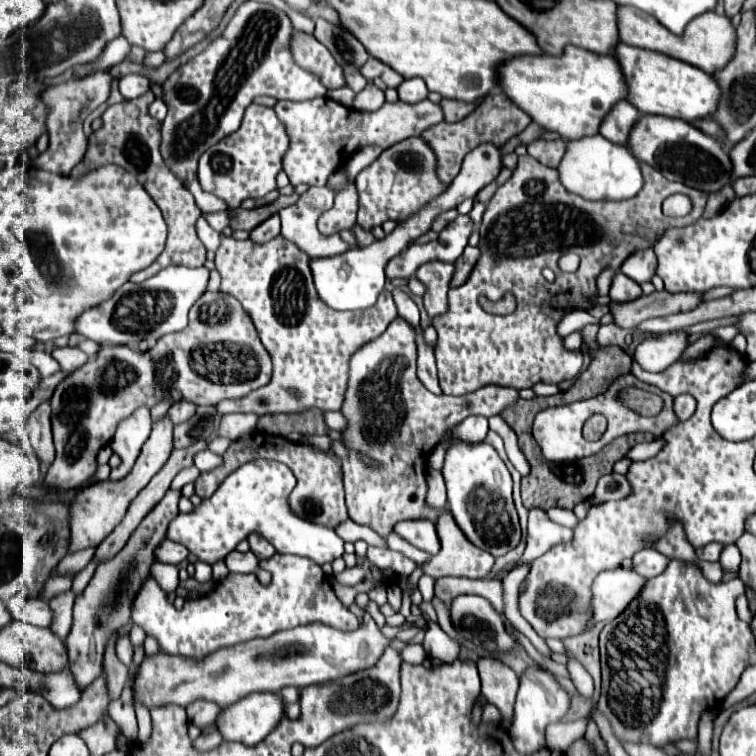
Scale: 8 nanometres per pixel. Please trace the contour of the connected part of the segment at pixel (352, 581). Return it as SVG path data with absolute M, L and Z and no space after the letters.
M346 568L343 572L334 575L335 579L343 585L355 586L364 580L364 571L357 571L356 568Z

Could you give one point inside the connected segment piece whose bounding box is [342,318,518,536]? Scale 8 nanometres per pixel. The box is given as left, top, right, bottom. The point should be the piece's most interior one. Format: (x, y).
(391, 417)

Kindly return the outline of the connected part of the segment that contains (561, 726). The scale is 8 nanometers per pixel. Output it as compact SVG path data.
M586 718L574 722L556 722L546 728L546 746L554 750L568 750L568 744L582 738L586 730Z

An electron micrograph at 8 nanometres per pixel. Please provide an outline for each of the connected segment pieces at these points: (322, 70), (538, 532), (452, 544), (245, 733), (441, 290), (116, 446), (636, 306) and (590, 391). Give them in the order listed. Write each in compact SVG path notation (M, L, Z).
M294 30L292 42L290 42L290 52L292 52L294 62L300 68L316 74L326 88L344 86L342 70L334 62L332 54L324 52L324 44L320 44L314 36Z
M530 510L526 550L524 550L522 558L514 566L504 568L502 572L498 572L494 576L494 580L502 580L516 566L522 566L522 564L528 564L528 562L540 558L540 554L544 554L546 550L550 550L554 544L568 542L570 538L572 538L572 530L570 528L566 528L562 524L554 524L544 510Z
M446 510L436 520L436 530L440 536L442 550L428 564L424 564L424 574L432 578L442 576L466 576L466 578L484 578L494 566L492 554L472 546L464 532L458 530L456 520Z
M258 692L224 708L216 718L216 730L224 740L254 746L284 718L284 702L278 694Z
M426 262L424 266L420 266L420 270L416 270L416 278L426 286L424 292L424 308L428 312L430 318L444 314L444 310L448 310L448 288L450 288L450 278L454 274L454 266L448 262Z
M146 406L136 410L124 422L120 422L110 446L122 458L122 464L110 472L110 480L120 480L130 474L140 454L140 448L150 436L150 428L152 428L152 420L150 420L150 410Z
M666 290L652 292L648 296L640 296L632 302L610 304L610 312L614 314L614 324L622 328L634 328L648 318L660 318L684 310L692 310L702 302L702 292L680 292L670 294Z
M596 324L582 328L584 344L588 344L592 350L592 364L588 366L584 376L578 376L576 382L572 384L572 388L566 392L566 400L570 400L570 402L598 396L608 388L608 384L614 378L630 372L632 358L618 346L598 348L596 340L594 340L596 332L598 332Z

